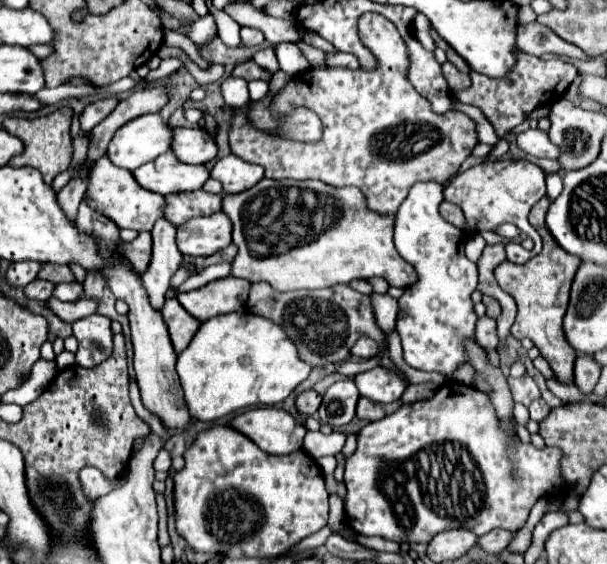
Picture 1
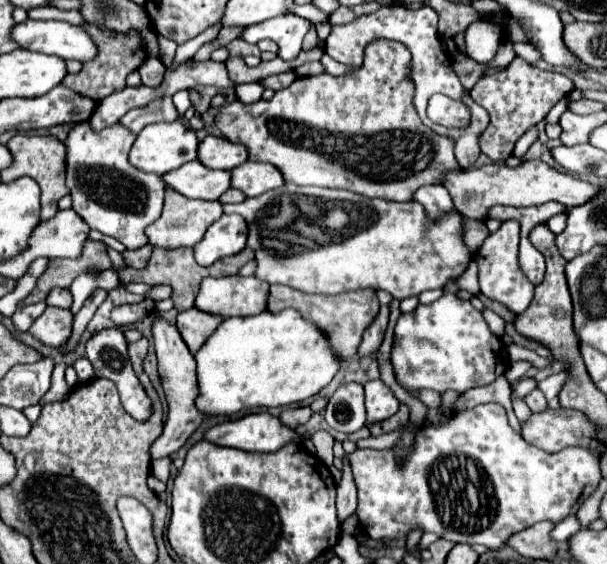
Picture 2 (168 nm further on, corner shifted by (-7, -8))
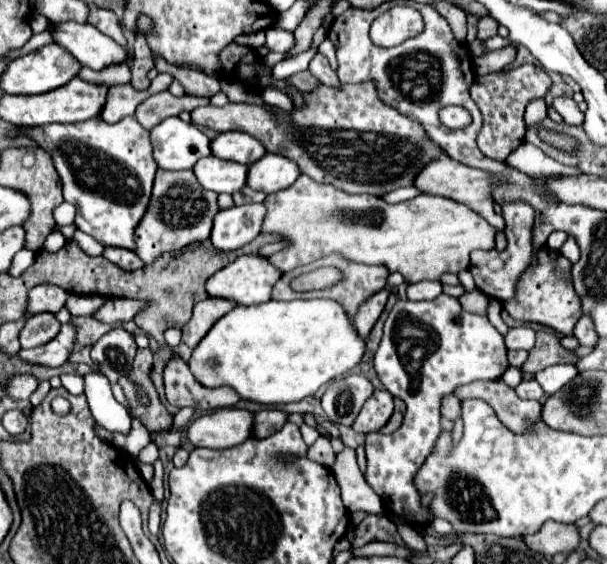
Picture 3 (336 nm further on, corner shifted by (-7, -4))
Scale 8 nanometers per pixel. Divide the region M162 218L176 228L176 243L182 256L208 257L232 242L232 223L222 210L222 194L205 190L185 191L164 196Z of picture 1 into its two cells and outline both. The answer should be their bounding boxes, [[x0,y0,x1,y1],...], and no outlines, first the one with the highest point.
[[162,190,222,227],[176,212,232,257]]

